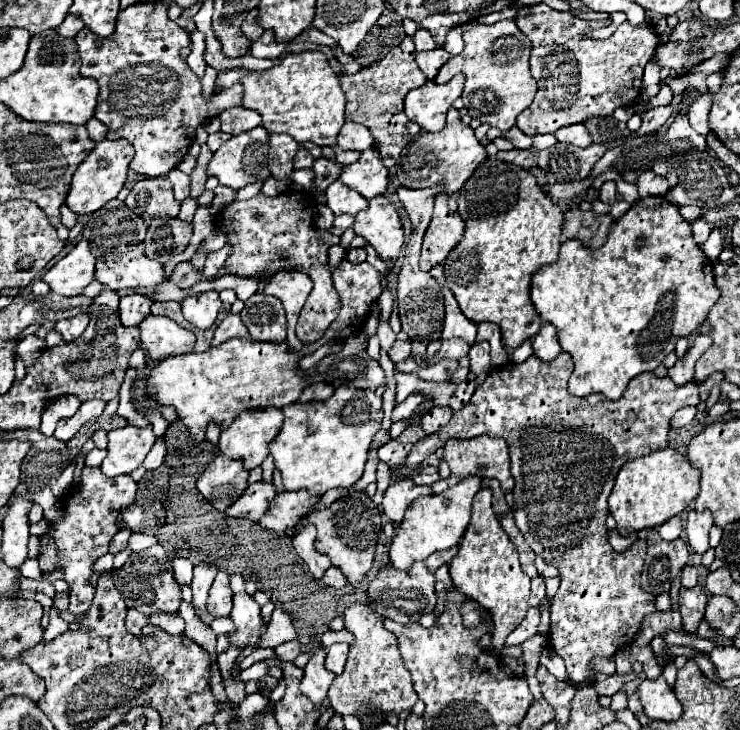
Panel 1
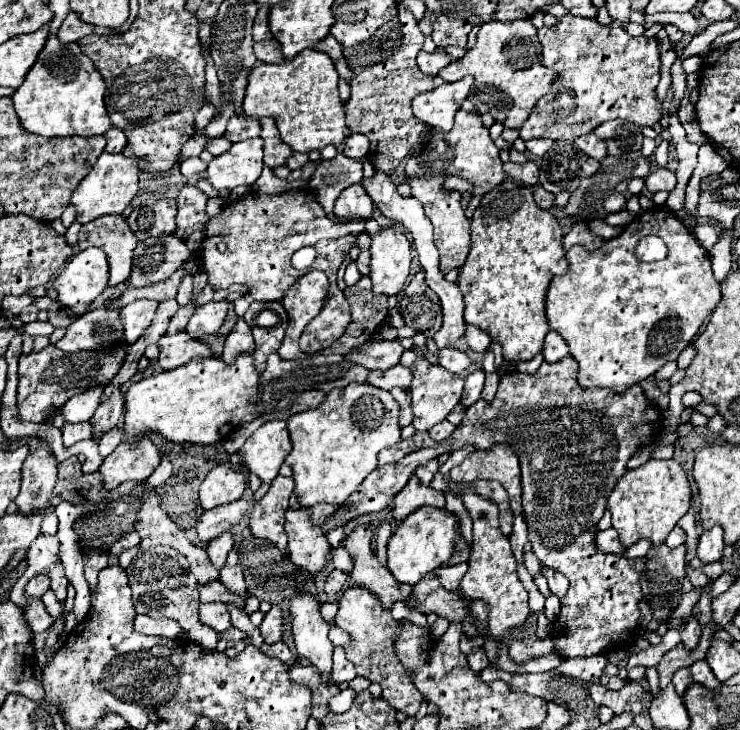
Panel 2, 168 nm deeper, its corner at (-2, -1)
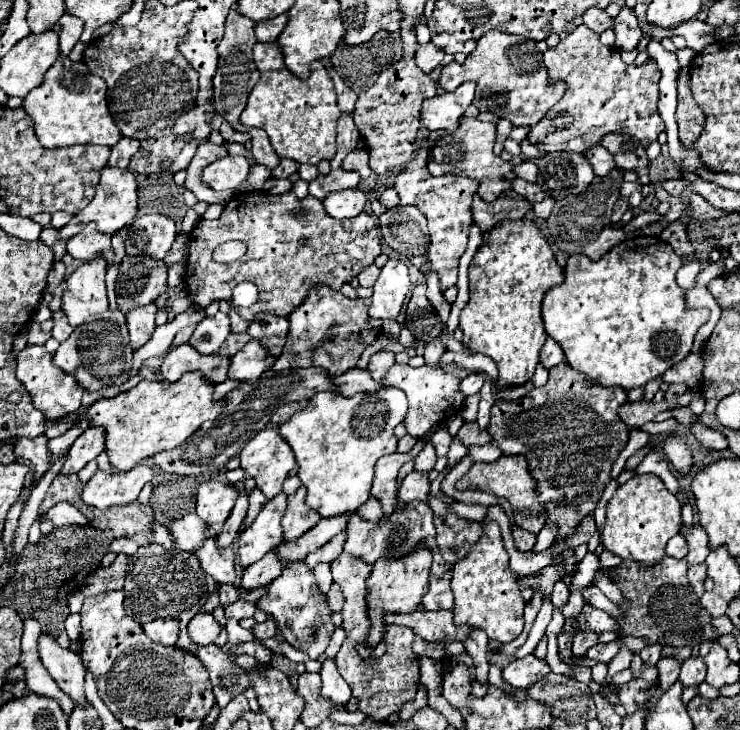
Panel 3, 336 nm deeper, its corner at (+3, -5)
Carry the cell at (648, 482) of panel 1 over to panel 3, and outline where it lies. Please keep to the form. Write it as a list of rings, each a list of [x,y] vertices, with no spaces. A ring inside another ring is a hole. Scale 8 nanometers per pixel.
[[[635,475],[623,483],[611,501],[607,503],[607,521],[601,543],[621,559],[633,559],[645,565],[655,565],[665,555],[667,541],[681,529],[681,503],[665,487],[665,483],[653,475]]]

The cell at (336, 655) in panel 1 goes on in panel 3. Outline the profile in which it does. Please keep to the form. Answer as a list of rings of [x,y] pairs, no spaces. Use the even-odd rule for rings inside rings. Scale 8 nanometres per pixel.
[[[325,659],[323,667],[321,667],[321,679],[323,679],[323,689],[321,695],[329,697],[333,703],[343,705],[345,701],[349,701],[351,697],[351,687],[347,685],[347,681],[339,675],[337,665],[333,659]]]

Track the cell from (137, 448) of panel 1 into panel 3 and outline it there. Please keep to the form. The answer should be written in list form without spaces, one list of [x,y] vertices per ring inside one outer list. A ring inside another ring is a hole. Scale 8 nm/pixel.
[[[137,465],[131,471],[107,473],[97,469],[83,489],[83,501],[97,509],[107,509],[111,505],[127,505],[137,499],[139,491],[147,481],[151,481],[153,469],[147,465]]]

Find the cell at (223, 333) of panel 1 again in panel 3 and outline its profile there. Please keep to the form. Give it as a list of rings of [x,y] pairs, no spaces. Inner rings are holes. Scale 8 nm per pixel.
[[[251,339],[241,351],[237,351],[231,359],[229,359],[229,371],[227,377],[229,379],[239,379],[239,381],[247,381],[253,383],[261,377],[261,373],[265,369],[269,369],[275,359],[265,353],[265,349],[259,345],[259,341]]]

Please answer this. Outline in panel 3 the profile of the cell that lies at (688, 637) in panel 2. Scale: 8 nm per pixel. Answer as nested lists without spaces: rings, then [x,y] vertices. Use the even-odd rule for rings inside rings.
[[[687,657],[681,661],[681,673],[679,673],[679,681],[689,687],[689,685],[699,685],[705,681],[705,663],[703,657]]]

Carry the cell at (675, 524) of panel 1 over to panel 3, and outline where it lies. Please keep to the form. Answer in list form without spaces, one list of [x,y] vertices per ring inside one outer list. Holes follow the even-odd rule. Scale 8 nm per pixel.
[[[677,533],[675,537],[671,537],[671,539],[669,539],[665,553],[667,553],[669,557],[683,559],[683,557],[687,555],[687,539],[685,539],[681,533]]]

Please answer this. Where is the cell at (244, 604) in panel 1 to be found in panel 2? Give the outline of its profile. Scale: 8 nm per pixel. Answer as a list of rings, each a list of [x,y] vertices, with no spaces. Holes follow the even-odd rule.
[[[224,565],[224,569],[220,569],[220,581],[236,595],[244,595],[246,593],[246,583],[244,583],[244,575],[242,575],[242,567],[240,565]]]

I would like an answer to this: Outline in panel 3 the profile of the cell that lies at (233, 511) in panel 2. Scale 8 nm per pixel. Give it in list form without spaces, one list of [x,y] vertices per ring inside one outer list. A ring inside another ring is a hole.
[[[195,513],[185,515],[183,519],[175,521],[169,531],[173,533],[177,547],[181,551],[195,551],[203,545],[203,539],[209,537],[211,527],[207,523],[203,523],[203,519],[199,519]]]

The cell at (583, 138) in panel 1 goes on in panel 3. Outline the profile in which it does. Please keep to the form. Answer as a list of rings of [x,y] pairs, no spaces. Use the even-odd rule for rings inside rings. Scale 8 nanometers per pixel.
[[[595,145],[593,149],[587,149],[583,155],[585,155],[585,157],[587,157],[587,161],[591,163],[591,167],[593,167],[595,175],[599,175],[599,177],[607,175],[607,173],[615,167],[613,155],[611,155],[603,145]]]

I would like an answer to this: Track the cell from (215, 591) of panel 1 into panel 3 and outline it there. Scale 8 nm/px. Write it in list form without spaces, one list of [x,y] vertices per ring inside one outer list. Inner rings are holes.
[[[201,611],[197,613],[189,625],[187,625],[187,631],[189,631],[189,637],[195,645],[209,645],[213,643],[219,633],[221,633],[221,625],[215,621],[213,613],[207,613],[207,611]]]

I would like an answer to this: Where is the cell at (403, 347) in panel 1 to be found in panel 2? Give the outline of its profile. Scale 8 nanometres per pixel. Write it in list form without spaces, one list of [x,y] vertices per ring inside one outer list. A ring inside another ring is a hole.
[[[368,341],[360,349],[348,355],[350,361],[364,365],[366,369],[390,369],[398,365],[400,355],[404,353],[400,341]]]

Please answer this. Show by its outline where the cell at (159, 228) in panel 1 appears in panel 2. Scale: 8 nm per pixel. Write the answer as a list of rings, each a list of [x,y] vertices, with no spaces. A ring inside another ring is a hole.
[[[162,235],[142,241],[134,249],[132,277],[128,283],[132,287],[148,287],[166,281],[190,257],[190,249],[176,235]]]

